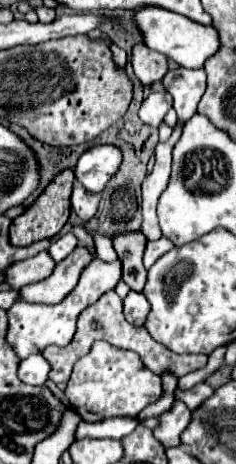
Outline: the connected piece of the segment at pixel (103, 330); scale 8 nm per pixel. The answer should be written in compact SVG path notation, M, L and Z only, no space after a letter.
M110 290L106 292L96 304L88 306L86 310L80 312L80 318L78 318L78 330L76 330L76 336L72 340L72 344L64 346L64 348L58 348L58 346L48 346L42 354L44 358L50 362L52 370L50 370L50 380L54 380L56 384L58 382L68 382L70 378L70 372L72 372L72 366L76 364L76 360L80 360L84 354L88 354L88 350L92 348L92 344L96 340L106 340L110 342L112 346L116 348L126 348L126 350L132 350L132 352L138 352L142 362L158 376L162 376L164 372L170 372L174 374L176 378L192 372L192 370L198 370L202 366L206 366L206 360L208 356L206 354L176 354L172 350L168 350L166 346L158 344L148 332L146 328L140 328L140 326L130 326L130 322L126 324L126 318L122 314L122 298Z

